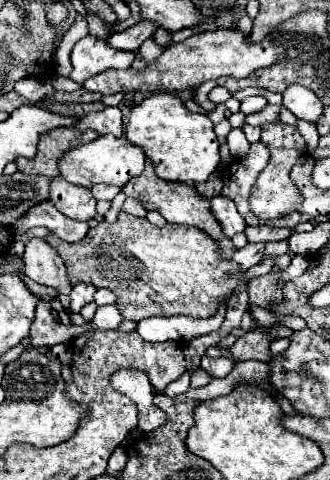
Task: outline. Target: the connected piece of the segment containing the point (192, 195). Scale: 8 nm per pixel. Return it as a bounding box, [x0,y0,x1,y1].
[122,158,234,258]

